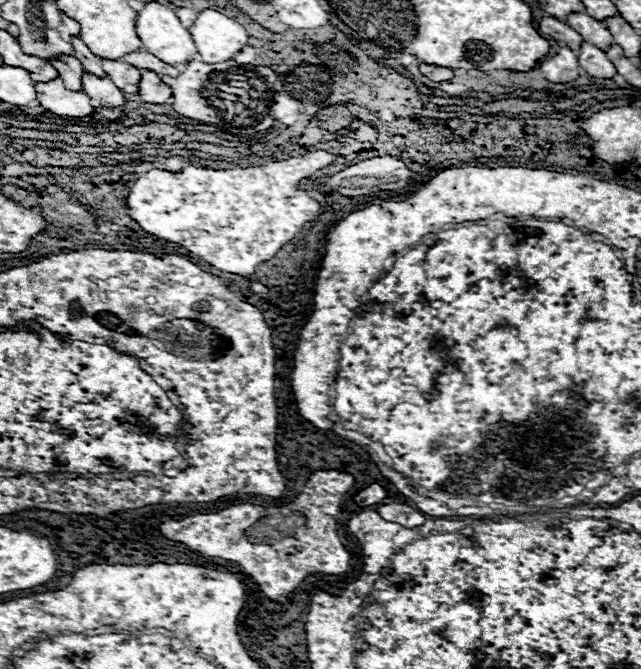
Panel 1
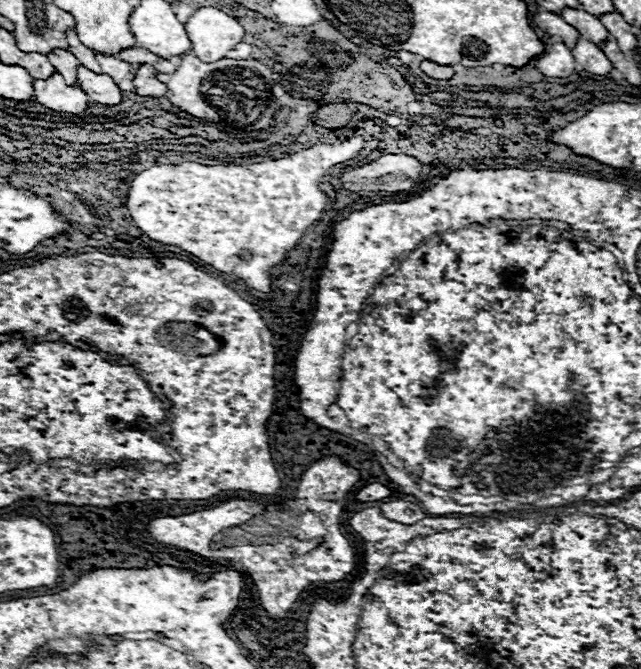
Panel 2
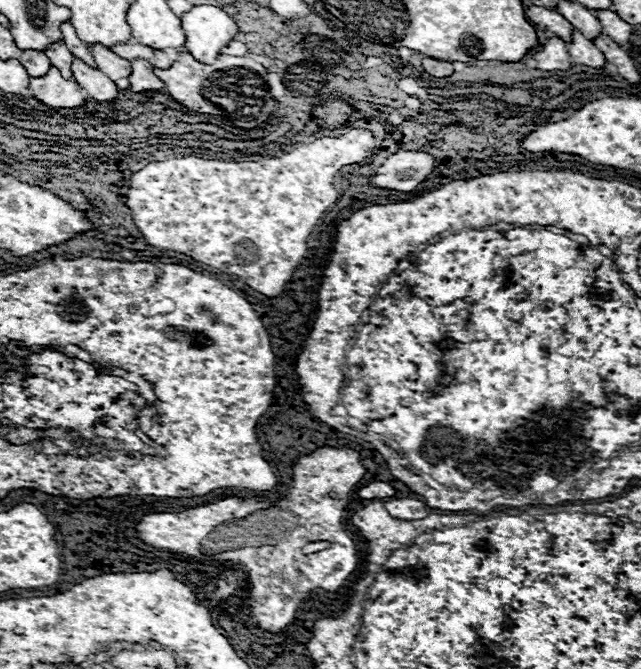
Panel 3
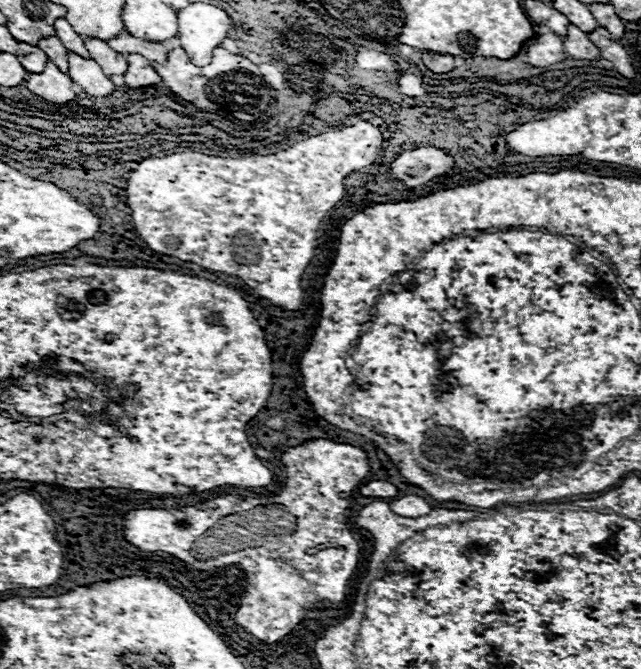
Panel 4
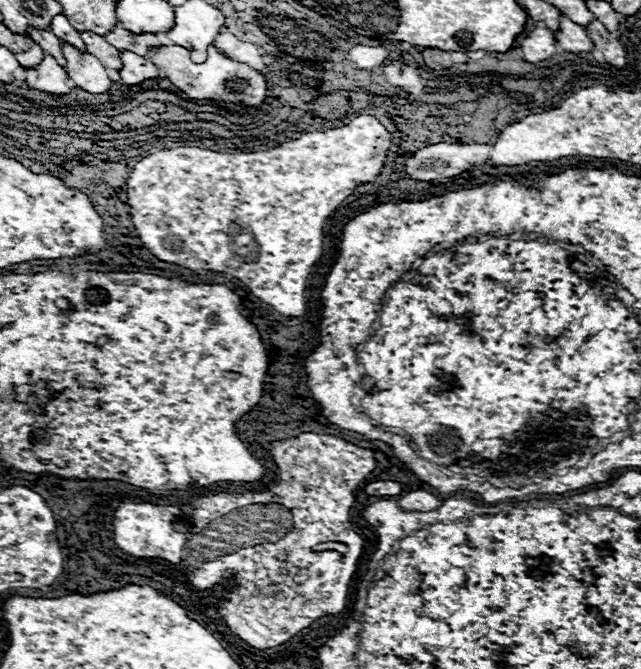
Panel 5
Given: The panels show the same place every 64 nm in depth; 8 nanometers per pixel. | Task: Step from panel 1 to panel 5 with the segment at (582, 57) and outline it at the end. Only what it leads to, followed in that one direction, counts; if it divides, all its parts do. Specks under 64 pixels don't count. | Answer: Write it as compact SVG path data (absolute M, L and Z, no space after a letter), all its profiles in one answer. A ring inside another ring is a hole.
M562 16L560 22L560 32L554 32L558 38L558 44L562 46L562 50L578 54L578 52L592 52L594 44L592 40L586 36L586 30L578 24L574 24L572 20L568 20L566 16Z

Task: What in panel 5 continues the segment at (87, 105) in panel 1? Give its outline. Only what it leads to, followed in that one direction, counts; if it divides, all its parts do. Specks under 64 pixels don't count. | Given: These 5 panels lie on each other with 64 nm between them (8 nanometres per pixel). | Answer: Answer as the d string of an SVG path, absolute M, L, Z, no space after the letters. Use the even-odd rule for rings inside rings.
M48 54L44 56L44 60L38 68L26 70L26 84L32 90L40 90L40 92L46 92L46 94L52 94L52 96L70 94L70 90L72 90L72 86L70 86L72 82L70 82L68 74Z

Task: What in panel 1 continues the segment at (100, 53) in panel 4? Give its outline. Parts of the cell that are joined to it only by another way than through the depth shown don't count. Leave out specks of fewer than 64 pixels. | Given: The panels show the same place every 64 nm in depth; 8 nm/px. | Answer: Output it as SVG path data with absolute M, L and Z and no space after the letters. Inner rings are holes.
M102 60L102 68L110 76L110 80L118 86L124 88L126 84L138 84L140 82L140 70L126 64L126 62L114 62L114 60Z

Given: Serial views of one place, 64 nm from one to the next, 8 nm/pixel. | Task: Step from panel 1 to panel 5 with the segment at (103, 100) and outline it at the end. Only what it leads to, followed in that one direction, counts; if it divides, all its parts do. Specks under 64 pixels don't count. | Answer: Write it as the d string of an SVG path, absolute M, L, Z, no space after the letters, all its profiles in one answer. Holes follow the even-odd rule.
M62 42L64 58L66 58L66 74L74 80L74 84L90 94L104 94L110 90L112 80L106 74L106 68L88 52L78 52L74 46Z

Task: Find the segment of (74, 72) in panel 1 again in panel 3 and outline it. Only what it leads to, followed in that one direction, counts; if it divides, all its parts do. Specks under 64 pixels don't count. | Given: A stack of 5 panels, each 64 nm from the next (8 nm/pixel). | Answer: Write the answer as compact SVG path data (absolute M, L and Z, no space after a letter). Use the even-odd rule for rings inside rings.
M62 42L60 44L54 44L54 46L48 46L46 56L50 58L52 66L56 66L66 80L72 78L72 62L74 62L74 56L70 54L70 50Z

